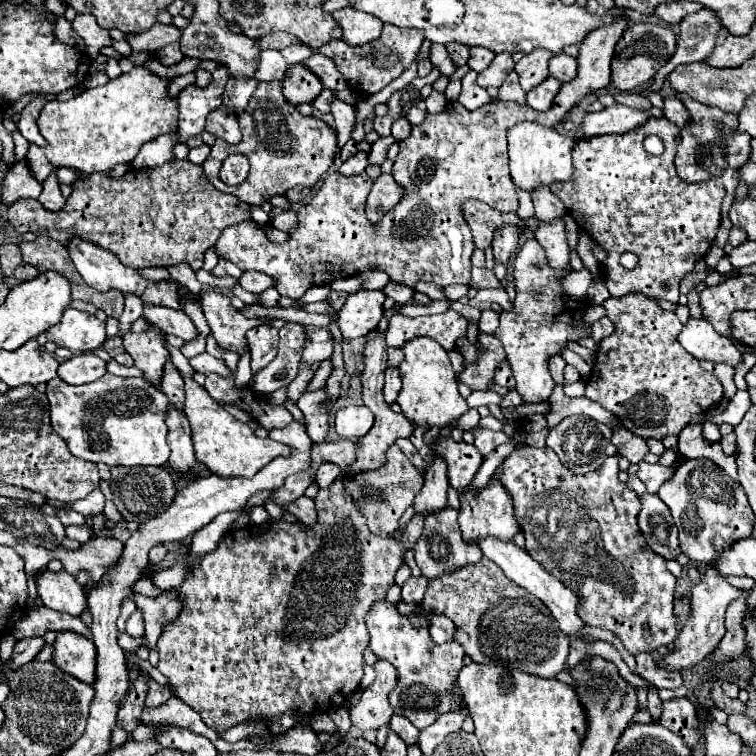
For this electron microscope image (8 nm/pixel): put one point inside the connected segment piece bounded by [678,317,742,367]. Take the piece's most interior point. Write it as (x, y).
(698, 337)

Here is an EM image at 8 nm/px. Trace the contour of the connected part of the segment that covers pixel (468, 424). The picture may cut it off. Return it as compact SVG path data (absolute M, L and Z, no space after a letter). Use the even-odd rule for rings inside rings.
M468 409L468 411L458 419L458 423L462 425L462 429L464 429L464 431L474 429L474 427L478 425L478 421L480 421L480 415L478 415L478 411L476 411L476 409Z

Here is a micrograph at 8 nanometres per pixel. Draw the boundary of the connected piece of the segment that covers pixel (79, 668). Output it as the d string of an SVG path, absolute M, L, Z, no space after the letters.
M60 631L54 643L54 659L62 671L74 675L84 683L96 679L96 647L94 643L74 631Z

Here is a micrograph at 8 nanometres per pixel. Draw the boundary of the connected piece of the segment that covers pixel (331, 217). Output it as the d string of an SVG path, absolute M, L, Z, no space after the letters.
M620 9L608 11L616 15L616 21L610 23L608 27L596 27L596 31L590 31L584 37L584 43L580 45L580 55L578 55L578 75L576 79L564 83L554 99L554 105L550 111L534 111L528 105L518 105L518 103L504 103L504 101L494 101L488 103L476 111L468 111L462 107L458 101L450 103L442 113L430 115L426 113L426 121L418 127L412 127L412 133L408 139L400 141L400 151L394 159L392 175L394 181L404 189L404 199L390 209L390 213L374 227L366 221L364 213L364 203L356 203L356 175L352 177L342 177L340 173L330 173L322 187L318 189L312 197L310 203L300 207L296 211L298 225L296 229L288 231L288 241L286 243L272 243L264 229L254 223L254 221L244 221L238 223L236 227L228 227L222 231L220 239L216 241L214 249L220 259L226 259L240 267L242 271L262 271L268 277L274 279L274 287L278 289L280 295L286 295L290 299L300 299L310 287L314 285L330 285L336 279L346 279L356 273L368 271L368 269L380 269L384 271L392 281L396 283L406 283L412 287L416 281L430 281L440 287L452 285L452 283L470 283L470 255L476 249L472 243L472 233L470 227L462 215L462 203L466 199L480 199L492 209L498 211L516 211L518 209L518 199L516 199L516 187L510 179L508 171L508 149L506 149L506 131L520 121L536 121L546 127L556 127L564 119L564 115L588 93L594 93L610 83L610 61L614 55L614 47L628 27L628 17Z

